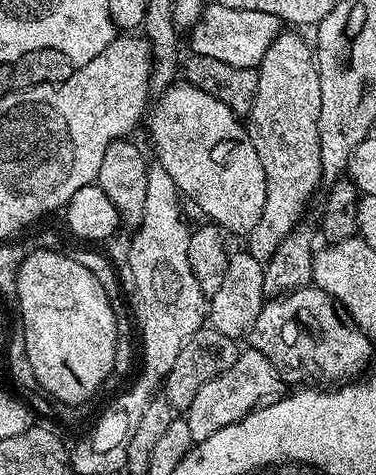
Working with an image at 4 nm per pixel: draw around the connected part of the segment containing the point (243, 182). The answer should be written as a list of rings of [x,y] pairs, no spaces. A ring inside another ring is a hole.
[[[185,83],[171,85],[159,97],[162,98],[155,105],[153,102],[149,114],[150,137],[158,152],[157,164],[162,165],[168,175],[172,175],[172,183],[176,183],[179,194],[183,198],[191,197],[219,229],[227,234],[249,235],[252,227],[256,227],[256,219],[260,219],[260,211],[264,211],[266,180],[264,167],[260,167],[260,155],[256,155],[256,147],[252,147],[243,122],[228,106],[220,103],[220,99],[208,95],[208,91],[200,91],[198,87]]]

